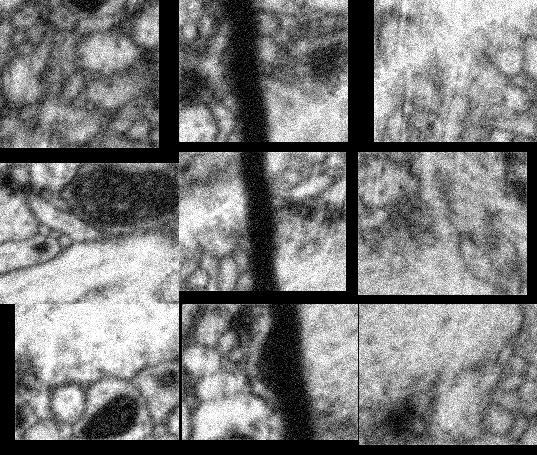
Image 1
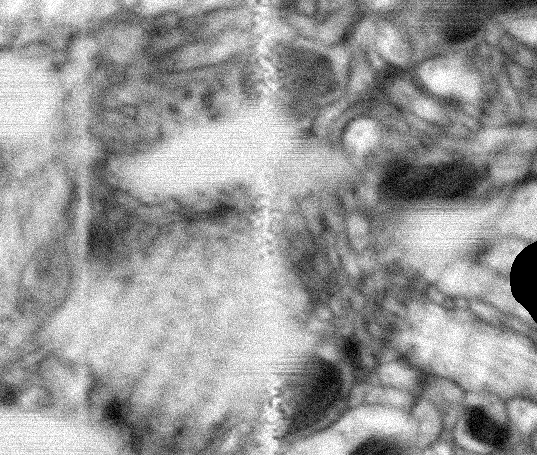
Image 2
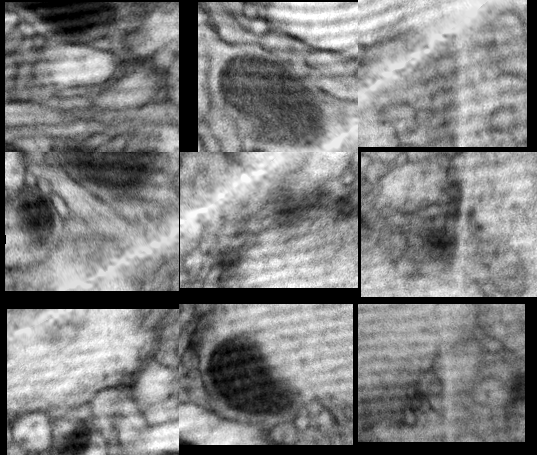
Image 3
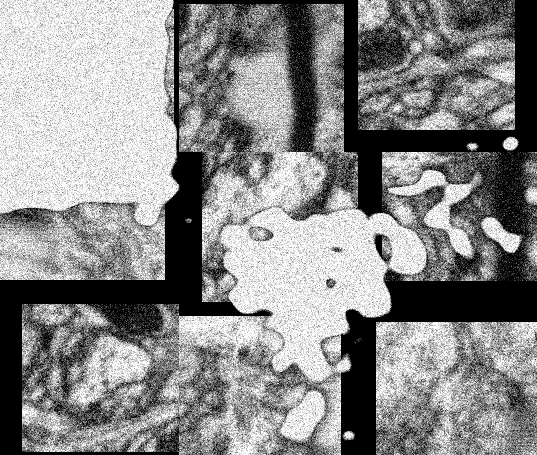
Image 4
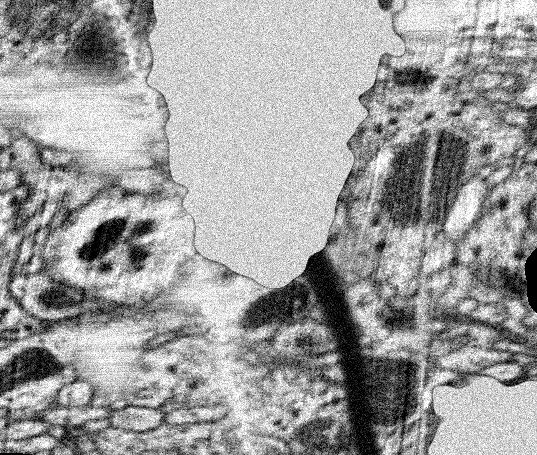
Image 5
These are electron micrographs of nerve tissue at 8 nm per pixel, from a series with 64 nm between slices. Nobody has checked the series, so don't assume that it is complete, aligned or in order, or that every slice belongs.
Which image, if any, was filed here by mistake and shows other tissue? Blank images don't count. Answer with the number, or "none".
5

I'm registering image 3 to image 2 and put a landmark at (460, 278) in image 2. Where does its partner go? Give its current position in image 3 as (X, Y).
(62, 269)

